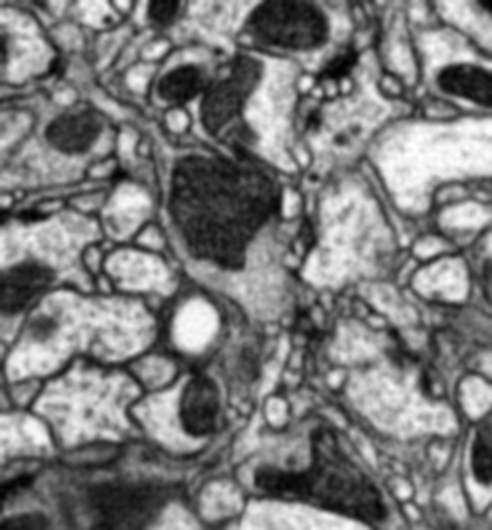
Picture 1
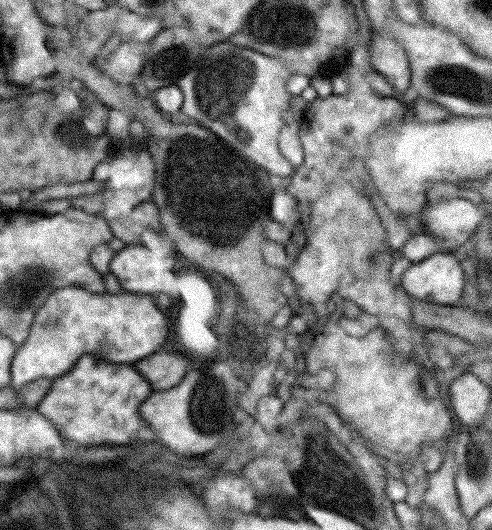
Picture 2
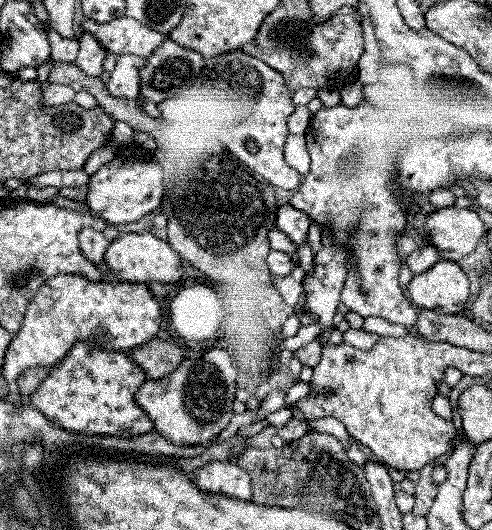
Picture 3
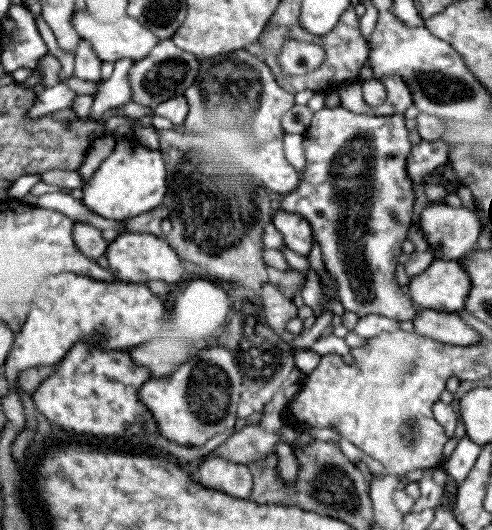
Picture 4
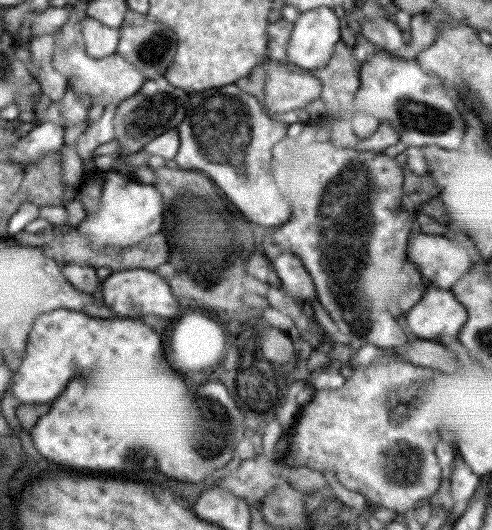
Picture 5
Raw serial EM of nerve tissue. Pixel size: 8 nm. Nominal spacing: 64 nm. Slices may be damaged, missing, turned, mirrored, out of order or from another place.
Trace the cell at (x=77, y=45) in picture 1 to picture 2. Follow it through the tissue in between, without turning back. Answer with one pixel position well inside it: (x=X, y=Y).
(x=52, y=15)

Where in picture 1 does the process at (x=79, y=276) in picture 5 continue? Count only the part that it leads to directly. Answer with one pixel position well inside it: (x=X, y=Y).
(x=92, y=257)

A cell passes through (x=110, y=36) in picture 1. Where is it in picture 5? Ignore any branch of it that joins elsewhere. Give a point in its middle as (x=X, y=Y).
(x=73, y=112)

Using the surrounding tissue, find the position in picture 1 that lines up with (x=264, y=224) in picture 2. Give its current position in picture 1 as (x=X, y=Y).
(x=272, y=224)

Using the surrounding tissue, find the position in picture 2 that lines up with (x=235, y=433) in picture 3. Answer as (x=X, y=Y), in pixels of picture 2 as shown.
(x=242, y=444)

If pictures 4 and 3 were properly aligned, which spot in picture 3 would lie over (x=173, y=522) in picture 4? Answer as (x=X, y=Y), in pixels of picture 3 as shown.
(x=173, y=522)

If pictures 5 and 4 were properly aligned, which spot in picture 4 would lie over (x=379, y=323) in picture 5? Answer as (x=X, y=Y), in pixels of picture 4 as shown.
(x=384, y=291)

